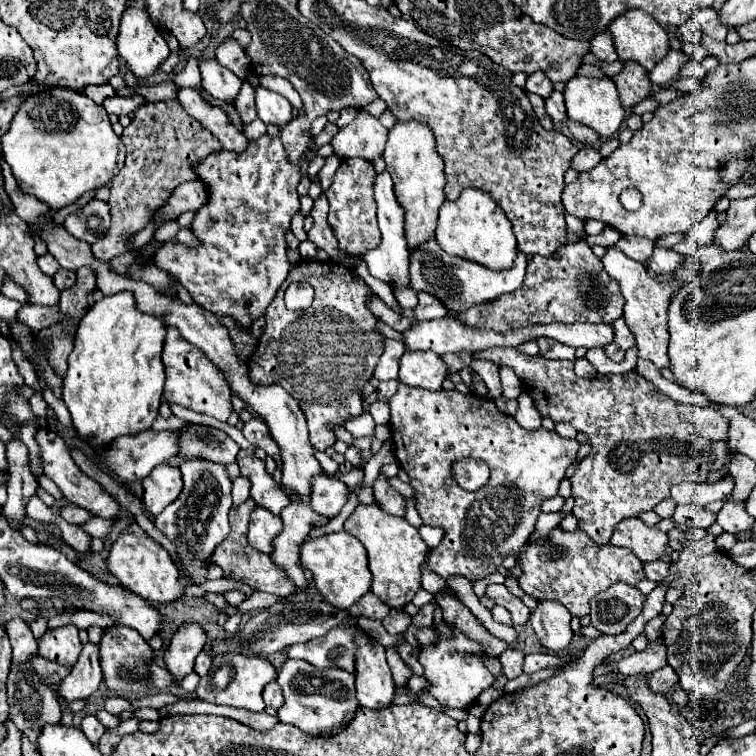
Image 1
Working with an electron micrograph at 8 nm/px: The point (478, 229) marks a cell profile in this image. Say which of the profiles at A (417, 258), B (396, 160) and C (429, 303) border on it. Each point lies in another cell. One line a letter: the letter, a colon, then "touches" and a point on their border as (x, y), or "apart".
A: touches (474, 261)
B: touches (437, 218)
C: apart

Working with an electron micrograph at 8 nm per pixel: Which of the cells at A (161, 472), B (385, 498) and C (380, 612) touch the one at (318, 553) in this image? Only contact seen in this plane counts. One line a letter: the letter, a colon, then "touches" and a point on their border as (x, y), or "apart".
A: apart
B: apart
C: touches (358, 599)

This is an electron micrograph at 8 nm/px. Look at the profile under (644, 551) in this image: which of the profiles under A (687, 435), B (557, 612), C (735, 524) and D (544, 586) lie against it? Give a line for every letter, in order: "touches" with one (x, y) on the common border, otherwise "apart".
A: touches (617, 523)
B: apart
C: apart
D: touches (627, 549)

